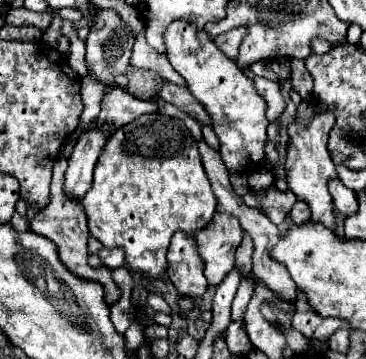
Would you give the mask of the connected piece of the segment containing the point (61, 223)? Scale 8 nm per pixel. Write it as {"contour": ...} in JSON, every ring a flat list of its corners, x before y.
{"contour":[[57,159,52,170,52,191,50,191,50,203,38,211,38,215,32,219,32,225,30,229,48,237,50,241,56,243,58,247,58,253,60,253,60,259,64,263,68,263,68,267,72,269,72,273,84,277,84,279,94,279,94,281,100,281,106,289,106,301,108,305,116,303,120,299,120,289,118,285,112,281,110,277,110,269,108,267,100,267,100,269,92,269,88,265,88,251,86,251,86,239,88,239,88,223,86,223,86,211,84,211,84,205,82,201,74,199,74,197,68,197,64,193,64,171,68,167,67,159]]}

